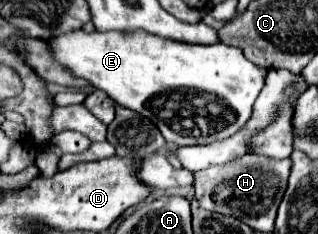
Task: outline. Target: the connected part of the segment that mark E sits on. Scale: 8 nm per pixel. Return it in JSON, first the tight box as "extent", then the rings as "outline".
{"extent":[52,30,268,146],"outline":[[[84,30],[74,34],[62,34],[52,42],[54,58],[72,70],[74,76],[86,78],[92,86],[106,90],[120,106],[130,108],[138,114],[144,114],[152,120],[166,142],[174,142],[180,146],[186,144],[210,144],[216,140],[230,138],[236,134],[250,118],[252,106],[264,88],[264,80],[268,70],[252,64],[244,58],[242,48],[226,46],[226,44],[182,44],[166,38],[156,38],[152,34],[136,32],[136,34],[120,34],[120,32],[94,32],[86,34]]]}

